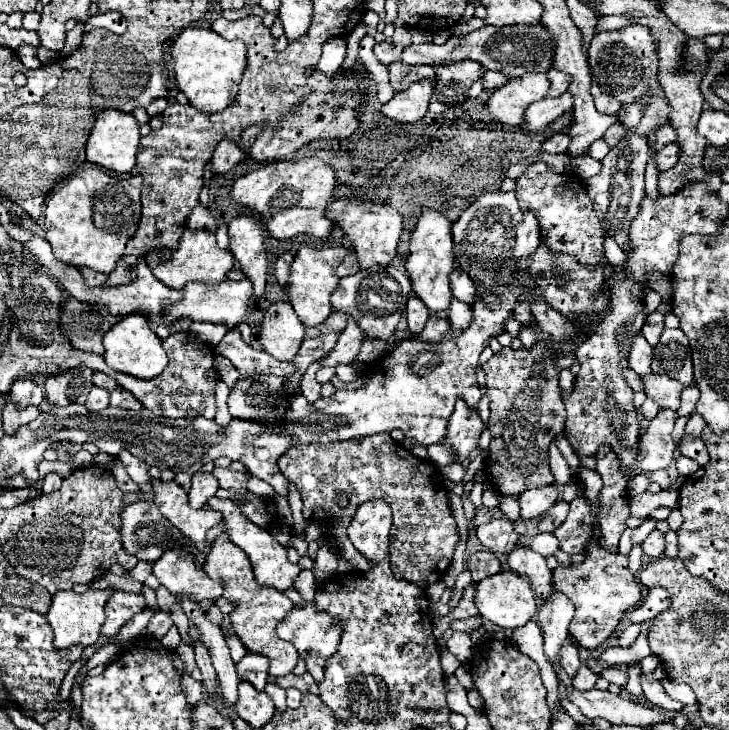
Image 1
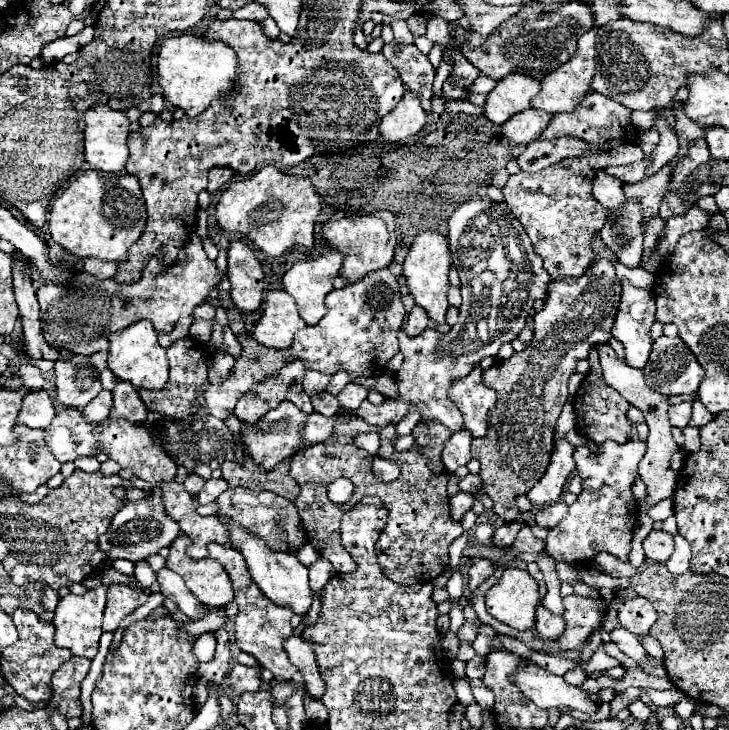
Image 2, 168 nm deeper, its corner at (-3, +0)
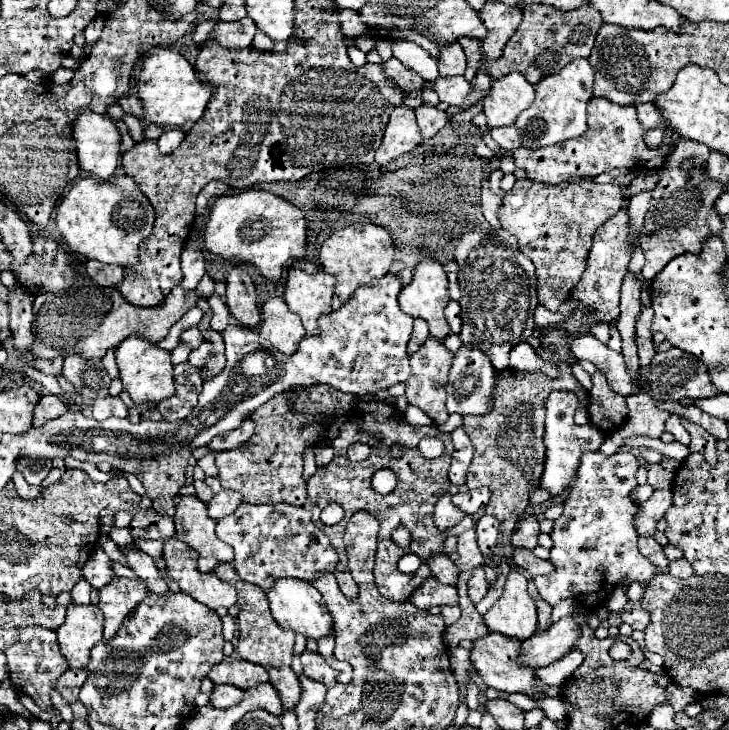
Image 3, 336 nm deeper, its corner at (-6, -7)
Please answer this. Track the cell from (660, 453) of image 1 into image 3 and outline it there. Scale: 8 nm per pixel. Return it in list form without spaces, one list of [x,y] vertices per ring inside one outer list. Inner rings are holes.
[[[600,451],[584,453],[584,457],[580,459],[576,481],[570,487],[570,495],[564,501],[564,513],[560,515],[560,519],[556,519],[552,531],[554,547],[550,549],[548,561],[554,565],[554,573],[538,575],[534,579],[538,593],[546,603],[556,605],[562,599],[576,599],[586,609],[596,609],[606,601],[606,597],[612,593],[614,587],[630,585],[634,581],[644,585],[654,577],[656,567],[652,567],[652,563],[648,563],[648,559],[640,555],[637,547],[639,535],[634,529],[634,515],[638,511],[638,505],[632,501],[630,493],[638,485],[636,469],[638,461],[628,451],[618,451],[612,457]]]

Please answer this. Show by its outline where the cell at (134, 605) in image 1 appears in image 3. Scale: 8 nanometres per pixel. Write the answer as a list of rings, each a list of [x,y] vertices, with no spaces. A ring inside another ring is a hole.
[[[114,577],[100,589],[98,607],[104,613],[104,639],[114,637],[120,623],[148,595],[144,583],[126,577]]]

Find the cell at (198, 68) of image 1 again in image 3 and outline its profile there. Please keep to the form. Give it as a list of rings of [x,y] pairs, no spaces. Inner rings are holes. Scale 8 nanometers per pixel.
[[[158,49],[150,55],[136,79],[136,95],[144,109],[144,117],[140,121],[142,127],[148,127],[150,123],[160,127],[182,127],[186,121],[200,121],[212,95],[212,87],[198,81],[196,71],[186,57],[170,49]]]

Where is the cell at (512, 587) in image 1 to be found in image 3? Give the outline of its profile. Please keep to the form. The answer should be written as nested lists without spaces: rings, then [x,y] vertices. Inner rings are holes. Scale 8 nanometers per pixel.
[[[510,571],[504,593],[484,615],[484,623],[490,631],[510,639],[528,639],[536,633],[536,605],[526,591],[526,577],[518,571]]]

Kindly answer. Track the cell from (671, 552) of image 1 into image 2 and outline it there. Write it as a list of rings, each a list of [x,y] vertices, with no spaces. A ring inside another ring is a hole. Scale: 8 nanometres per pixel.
[[[675,534],[675,552],[665,562],[665,566],[669,568],[671,574],[685,574],[689,570],[690,560],[691,546],[689,546],[689,542],[681,534]]]

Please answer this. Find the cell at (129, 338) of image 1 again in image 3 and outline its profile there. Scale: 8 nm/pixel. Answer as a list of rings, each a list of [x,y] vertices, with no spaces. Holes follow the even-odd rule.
[[[132,337],[124,339],[116,349],[116,363],[120,369],[120,381],[124,385],[124,391],[128,391],[134,403],[160,403],[174,393],[170,353],[156,347],[154,343]]]

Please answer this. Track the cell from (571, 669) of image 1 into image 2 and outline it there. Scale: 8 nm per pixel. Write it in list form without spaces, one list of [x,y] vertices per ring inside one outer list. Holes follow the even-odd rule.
[[[543,604],[537,606],[537,624],[535,624],[539,636],[547,642],[555,642],[561,638],[561,634],[565,632],[565,622],[561,616],[553,616],[551,612],[547,612],[547,608],[543,608]]]

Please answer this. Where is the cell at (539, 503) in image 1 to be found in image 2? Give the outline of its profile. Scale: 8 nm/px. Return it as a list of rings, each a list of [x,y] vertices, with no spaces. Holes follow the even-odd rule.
[[[559,440],[555,444],[551,464],[543,478],[527,492],[527,498],[535,508],[543,508],[549,504],[555,504],[561,500],[561,490],[567,480],[567,476],[575,470],[575,460],[573,460],[573,446],[567,440]]]

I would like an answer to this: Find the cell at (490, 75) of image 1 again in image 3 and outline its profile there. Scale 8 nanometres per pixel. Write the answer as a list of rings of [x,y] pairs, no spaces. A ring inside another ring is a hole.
[[[458,75],[458,77],[438,77],[432,83],[432,89],[438,93],[440,101],[446,101],[452,107],[460,107],[464,103],[464,95],[470,91],[470,83]]]

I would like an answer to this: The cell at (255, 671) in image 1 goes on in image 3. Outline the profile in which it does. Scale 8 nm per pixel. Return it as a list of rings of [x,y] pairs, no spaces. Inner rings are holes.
[[[220,685],[220,687],[214,687],[214,691],[210,695],[210,705],[216,709],[228,709],[228,707],[240,703],[240,695],[244,695],[244,691],[240,691],[238,687]]]

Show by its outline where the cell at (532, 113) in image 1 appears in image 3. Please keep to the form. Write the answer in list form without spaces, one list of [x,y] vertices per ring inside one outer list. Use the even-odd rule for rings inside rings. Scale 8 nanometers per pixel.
[[[514,125],[508,127],[498,127],[498,129],[490,129],[492,139],[506,151],[514,151],[516,147],[520,147],[520,131],[516,131]]]

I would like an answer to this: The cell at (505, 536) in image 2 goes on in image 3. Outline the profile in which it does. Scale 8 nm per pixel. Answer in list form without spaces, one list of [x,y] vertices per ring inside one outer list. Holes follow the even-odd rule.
[[[524,515],[522,517],[522,527],[516,527],[512,533],[512,547],[526,547],[534,549],[538,545],[538,519],[534,515]]]

